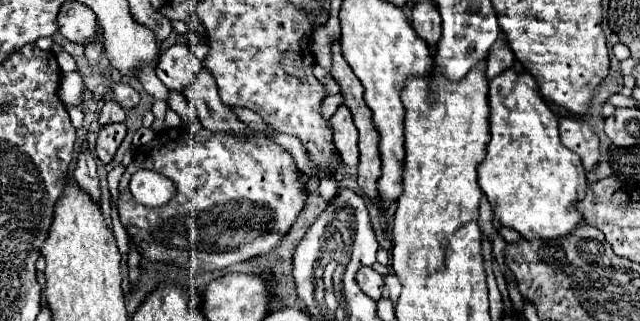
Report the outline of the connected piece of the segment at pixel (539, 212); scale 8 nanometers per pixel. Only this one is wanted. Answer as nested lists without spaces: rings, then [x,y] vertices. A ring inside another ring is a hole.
[[[507,69],[489,81],[489,107],[491,107],[491,141],[487,145],[487,157],[479,165],[479,187],[485,193],[493,213],[501,225],[515,229],[525,239],[559,239],[569,235],[581,225],[581,215],[575,203],[585,197],[585,169],[581,159],[559,141],[557,115],[543,101],[537,81],[531,73],[517,73]]]

